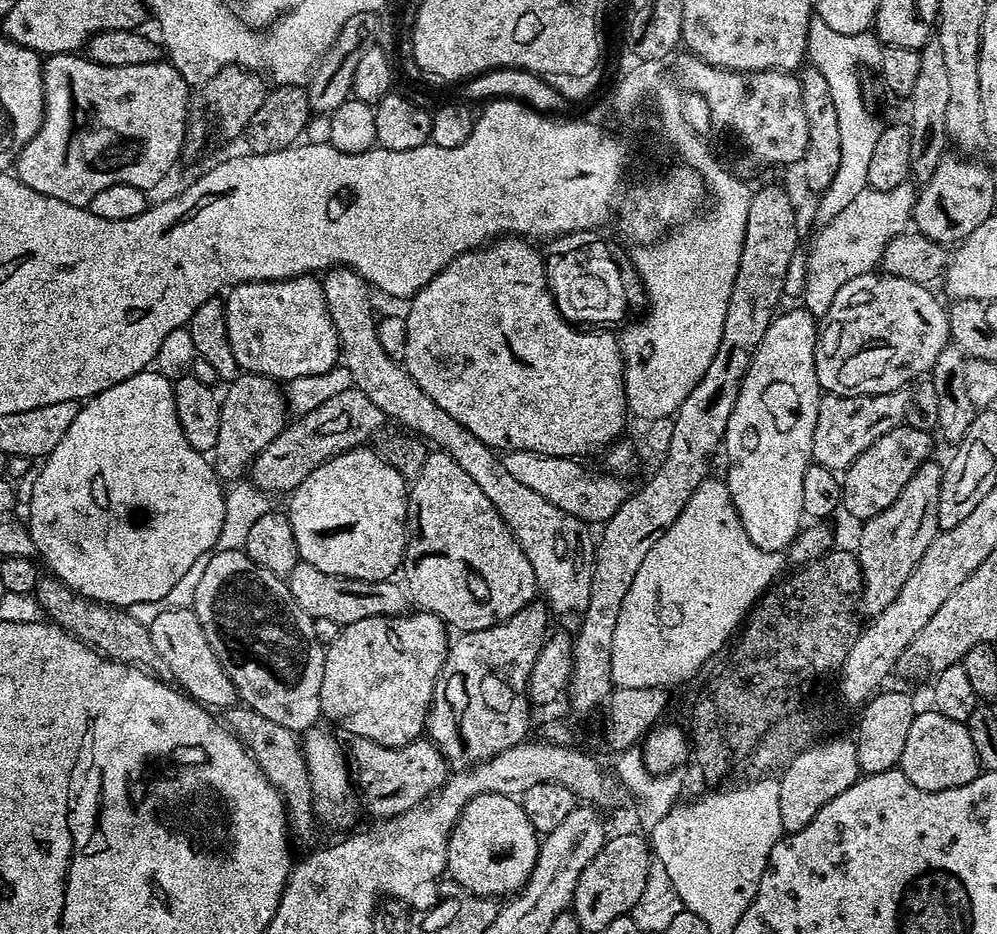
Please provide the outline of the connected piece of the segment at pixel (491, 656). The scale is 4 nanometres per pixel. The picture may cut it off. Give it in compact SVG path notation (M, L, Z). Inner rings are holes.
M543 603L527 604L518 614L514 614L506 622L490 626L486 630L460 632L451 641L448 657L440 671L436 682L436 696L428 711L427 739L440 747L441 754L449 765L456 770L467 770L484 760L502 754L515 744L523 744L528 736L528 679L530 670L534 670L534 658L538 658L538 650L542 650L544 641L550 635L548 628L550 612Z

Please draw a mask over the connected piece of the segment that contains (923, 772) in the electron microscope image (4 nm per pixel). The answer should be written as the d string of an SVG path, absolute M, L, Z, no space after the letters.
M935 710L917 711L898 767L906 774L906 778L910 778L910 782L914 782L914 786L918 786L918 790L931 792L966 786L966 782L981 773L966 724L946 718Z

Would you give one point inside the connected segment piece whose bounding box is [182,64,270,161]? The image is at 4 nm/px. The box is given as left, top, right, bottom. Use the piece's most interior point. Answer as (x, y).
(232, 95)

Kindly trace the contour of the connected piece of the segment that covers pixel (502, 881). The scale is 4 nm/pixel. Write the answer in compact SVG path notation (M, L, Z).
M497 792L478 794L460 811L456 825L448 839L448 867L447 875L457 880L459 887L465 892L473 892L475 896L489 898L511 897L527 884L530 874L534 870L534 862L540 853L541 837L536 827L526 818L526 810L519 799L503 796Z

